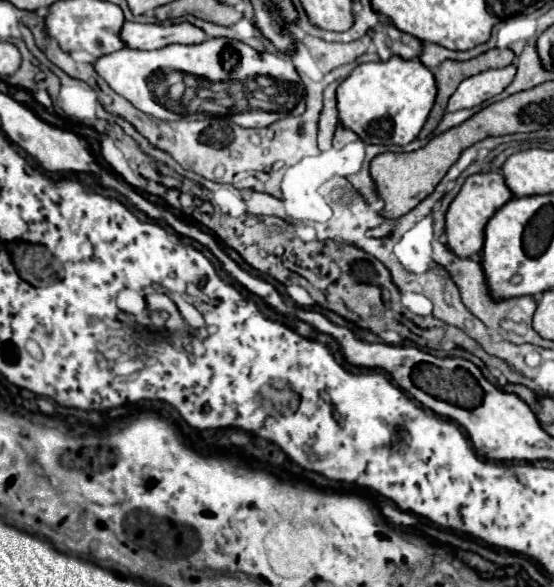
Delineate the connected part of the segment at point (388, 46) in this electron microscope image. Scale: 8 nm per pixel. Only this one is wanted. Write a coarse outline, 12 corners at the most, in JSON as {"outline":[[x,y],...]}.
{"outline":[[386,23],[372,33],[382,61],[418,59],[424,41]]}

